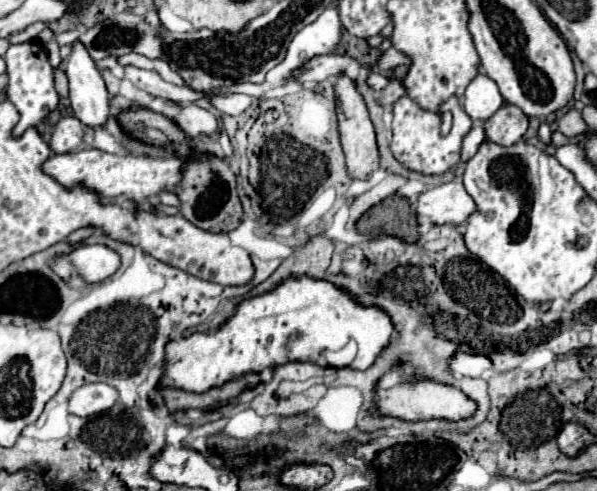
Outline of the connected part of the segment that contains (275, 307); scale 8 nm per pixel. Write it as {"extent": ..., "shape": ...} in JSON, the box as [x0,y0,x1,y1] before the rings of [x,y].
{"extent":[162,276,394,392],"shape":[[[288,276],[274,290],[264,292],[254,298],[246,298],[238,304],[232,318],[228,318],[216,332],[194,332],[180,340],[170,340],[166,344],[166,360],[162,366],[162,378],[172,378],[174,388],[188,392],[208,392],[210,388],[218,388],[238,376],[248,372],[262,372],[264,368],[282,366],[288,362],[314,362],[322,364],[320,350],[338,350],[348,340],[356,340],[358,356],[354,360],[354,370],[368,370],[382,350],[392,344],[394,324],[386,310],[380,306],[362,306],[348,290],[336,286],[334,282],[312,278],[312,276]]]}

